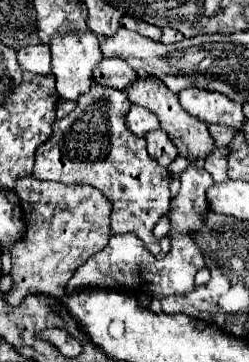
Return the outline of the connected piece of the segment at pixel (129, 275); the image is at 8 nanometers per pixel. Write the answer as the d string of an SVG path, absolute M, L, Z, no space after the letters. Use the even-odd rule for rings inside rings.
M190 165L182 175L180 175L180 193L170 201L170 209L166 217L170 219L170 251L166 257L156 259L150 251L146 251L144 243L140 237L134 233L120 233L112 235L110 243L90 257L82 267L78 267L72 275L72 279L66 285L66 291L82 291L90 287L98 289L118 289L134 297L142 297L144 293L152 299L164 299L170 295L188 295L194 291L194 275L206 267L204 263L204 253L196 241L198 231L206 225L206 211L208 211L208 199L206 193L214 185L212 175L206 169L198 169Z

